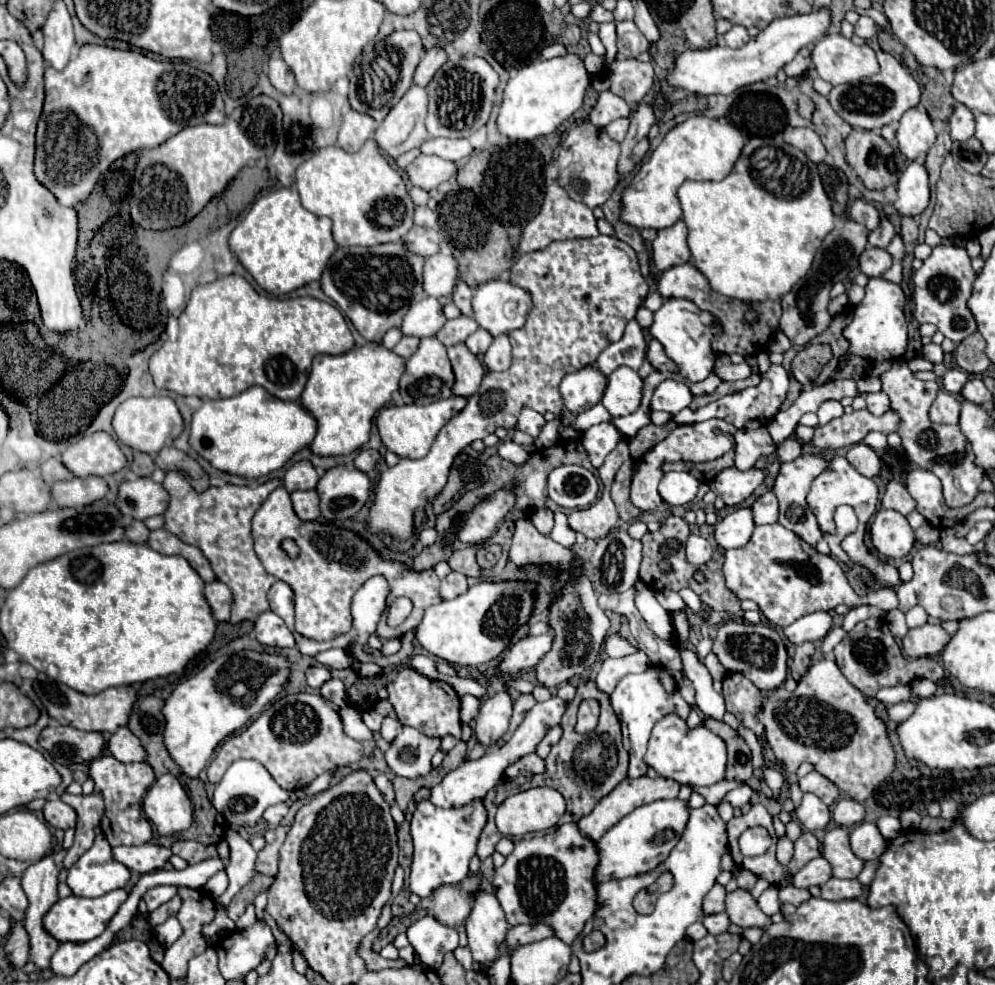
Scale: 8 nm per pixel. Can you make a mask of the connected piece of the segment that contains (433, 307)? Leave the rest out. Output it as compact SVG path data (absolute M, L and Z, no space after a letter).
M426 297L408 309L400 331L404 335L412 335L420 339L434 337L442 329L444 323L446 323L446 317L442 313L440 301L434 297Z

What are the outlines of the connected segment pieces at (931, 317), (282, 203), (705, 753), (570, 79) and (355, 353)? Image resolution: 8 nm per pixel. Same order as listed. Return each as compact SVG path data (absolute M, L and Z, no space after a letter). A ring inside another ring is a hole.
M936 245L928 259L924 259L924 265L914 271L914 317L918 323L932 323L938 327L938 331L952 339L954 343L964 341L968 335L976 331L976 321L972 313L966 307L966 301L970 297L972 281L976 273L970 267L970 257L966 253L966 247L960 245Z
M282 187L252 203L248 213L230 233L228 245L254 281L268 293L280 297L320 279L336 249L330 229L332 221L328 217L318 217L300 205L298 191L294 187Z
M670 715L658 721L658 725L654 725L644 761L664 779L674 779L680 785L706 787L724 779L726 745L718 735L714 735L704 725L696 729L688 729L686 721Z
M568 53L548 61L536 59L530 65L518 69L518 73L506 83L496 127L510 141L532 141L554 133L572 113L580 109L588 85L590 79L580 57Z
M366 343L362 347L354 347L352 351L348 351L344 355L314 357L308 383L298 399L300 405L310 415L314 415L314 419L318 423L316 437L308 445L308 449L320 457L336 457L336 455L350 455L352 451L366 445L368 437L370 437L370 427L372 427L374 415L380 411L380 407L384 407L392 399L392 391L398 391L398 377L402 375L402 369L404 369L402 357L384 349L382 345L370 345L370 343Z

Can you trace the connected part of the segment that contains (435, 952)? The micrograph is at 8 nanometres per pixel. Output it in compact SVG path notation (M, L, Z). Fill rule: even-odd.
M430 915L412 923L406 935L410 945L416 949L420 963L430 969L438 969L444 953L458 947L458 931Z

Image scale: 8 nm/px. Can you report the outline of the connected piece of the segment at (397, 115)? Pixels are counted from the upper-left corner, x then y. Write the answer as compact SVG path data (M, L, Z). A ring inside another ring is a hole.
M412 85L406 95L390 109L386 119L376 129L378 147L390 155L398 157L414 147L420 147L422 141L428 139L428 131L424 127L428 109L426 89Z

